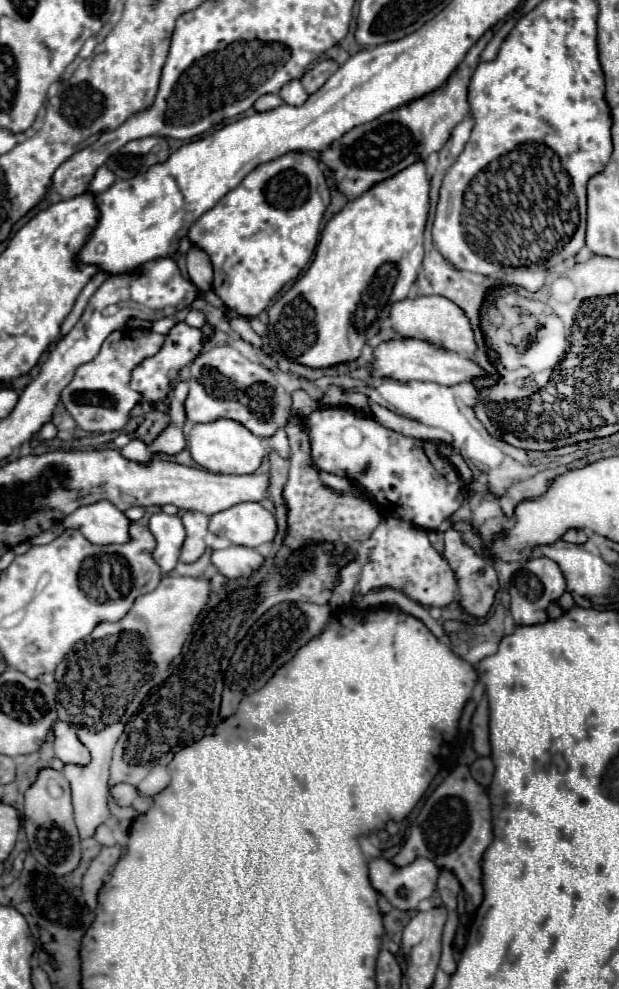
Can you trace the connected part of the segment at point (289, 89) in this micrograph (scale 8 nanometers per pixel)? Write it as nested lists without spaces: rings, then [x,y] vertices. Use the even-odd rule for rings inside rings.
[[[293,79],[291,83],[285,83],[281,87],[279,95],[289,105],[303,105],[307,101],[307,93],[305,93],[305,89],[303,89],[303,85],[301,85],[299,79]]]

